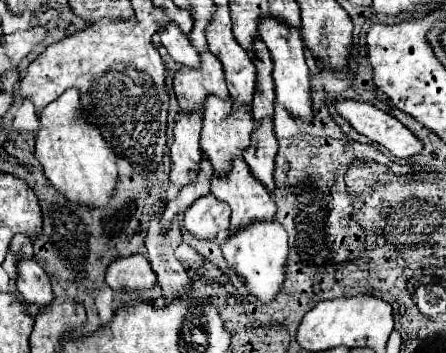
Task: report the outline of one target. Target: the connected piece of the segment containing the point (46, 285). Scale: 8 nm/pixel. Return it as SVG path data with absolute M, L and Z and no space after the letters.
M20 257L16 287L28 303L34 303L38 307L48 305L54 297L50 277L46 275L46 271L38 265L34 257Z

